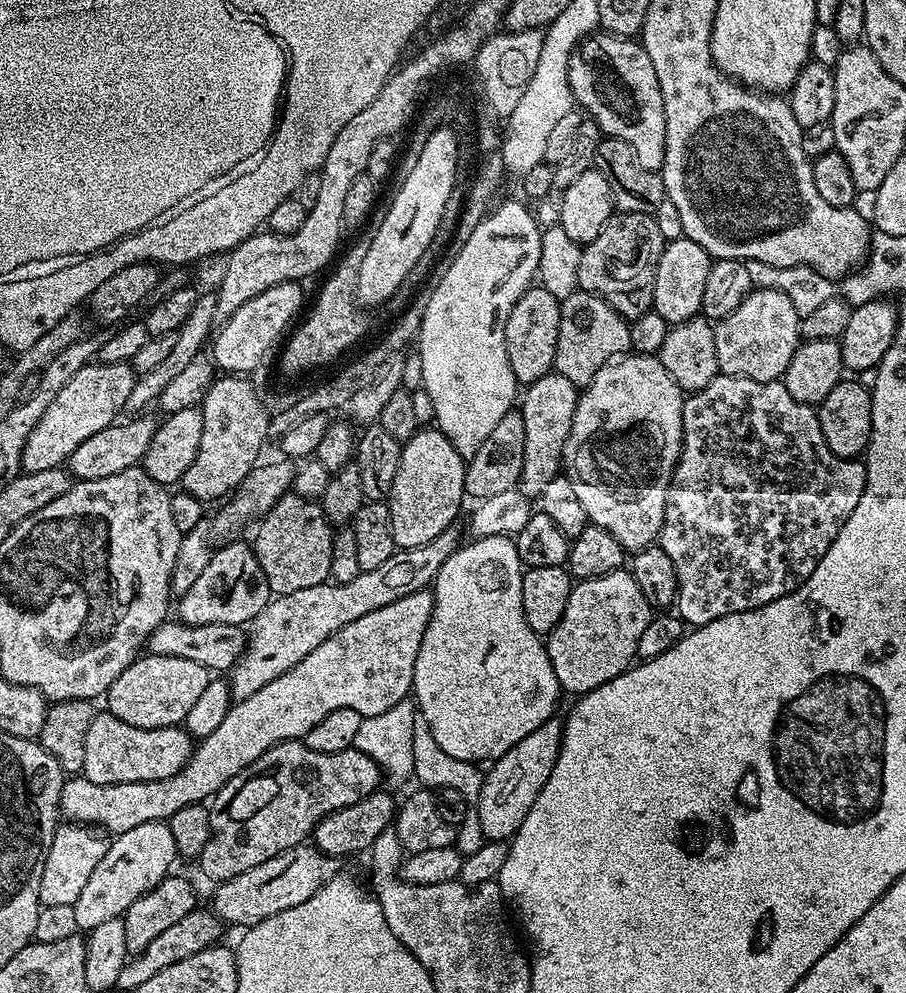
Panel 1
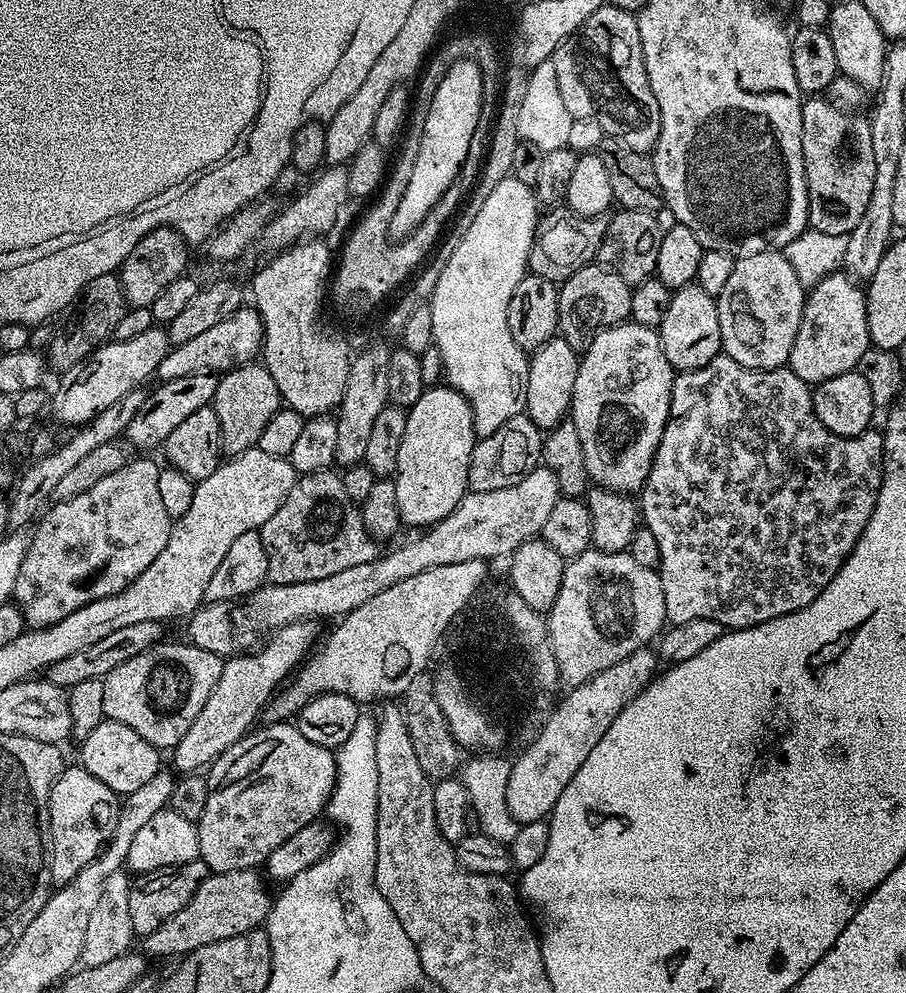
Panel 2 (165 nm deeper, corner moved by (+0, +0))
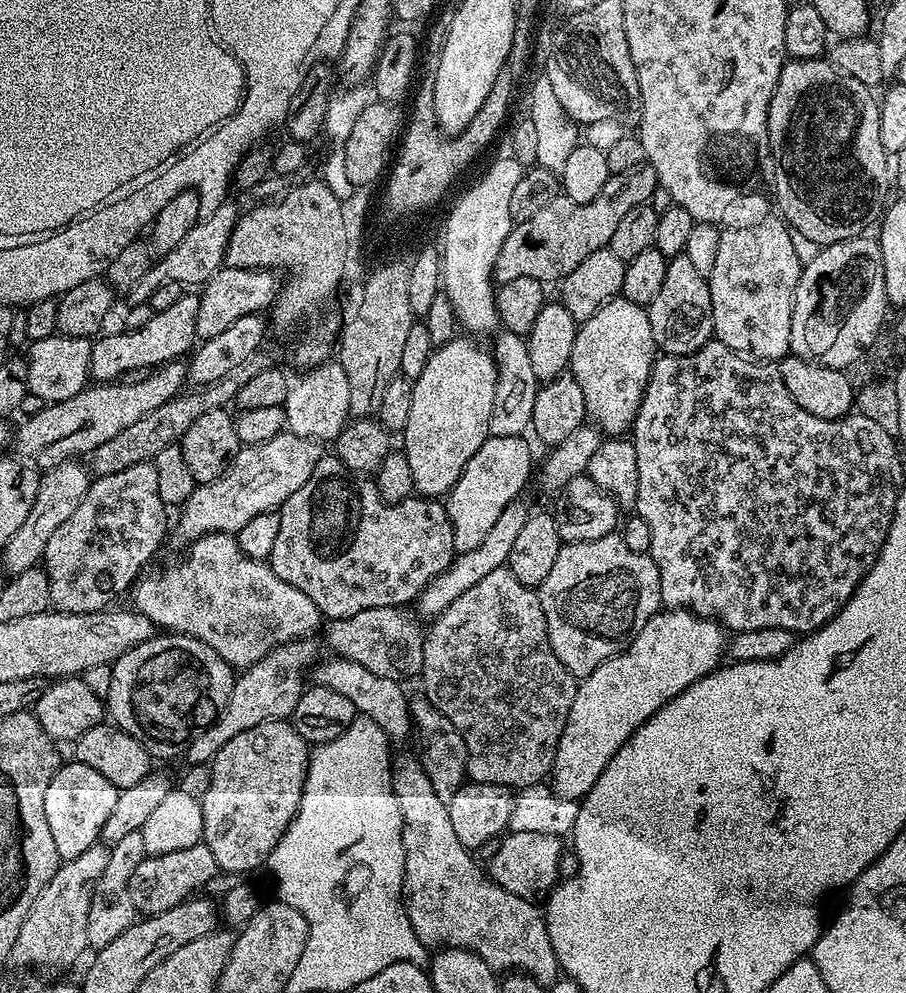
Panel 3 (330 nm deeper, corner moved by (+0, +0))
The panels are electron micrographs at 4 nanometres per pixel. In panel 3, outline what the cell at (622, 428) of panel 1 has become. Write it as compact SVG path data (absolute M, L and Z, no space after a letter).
M623 298L606 302L590 318L586 318L576 329L574 350L570 361L570 374L582 386L582 398L586 398L586 410L591 423L608 438L620 438L631 429L636 421L648 379L655 364L658 349L654 334L650 330L648 309Z

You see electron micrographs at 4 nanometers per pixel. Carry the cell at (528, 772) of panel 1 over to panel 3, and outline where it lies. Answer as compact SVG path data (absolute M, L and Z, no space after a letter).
M661 610L642 626L642 630L628 643L628 647L616 656L602 661L588 676L576 685L574 706L570 706L570 718L566 718L566 730L556 747L550 773L550 787L563 799L581 801L598 782L598 774L606 770L610 758L667 700L672 700L686 690L698 678L721 667L726 656L726 632L717 621L706 616L695 616L687 610Z

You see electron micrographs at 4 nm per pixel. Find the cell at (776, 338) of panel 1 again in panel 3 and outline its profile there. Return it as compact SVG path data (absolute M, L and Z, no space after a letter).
M773 216L745 223L745 228L725 227L718 242L718 259L707 277L715 339L760 362L779 362L789 355L794 294L802 267L790 243L788 225Z

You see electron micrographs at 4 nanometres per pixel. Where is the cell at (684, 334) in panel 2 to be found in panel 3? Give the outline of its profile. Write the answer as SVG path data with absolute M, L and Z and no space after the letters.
M683 254L669 259L666 266L666 279L663 280L658 295L654 297L654 302L650 302L646 307L650 318L650 330L654 334L654 342L661 353L670 356L690 354L691 352L697 352L702 345L713 339L712 303L710 302L708 278L698 274L698 269L690 263L690 258L686 258Z

